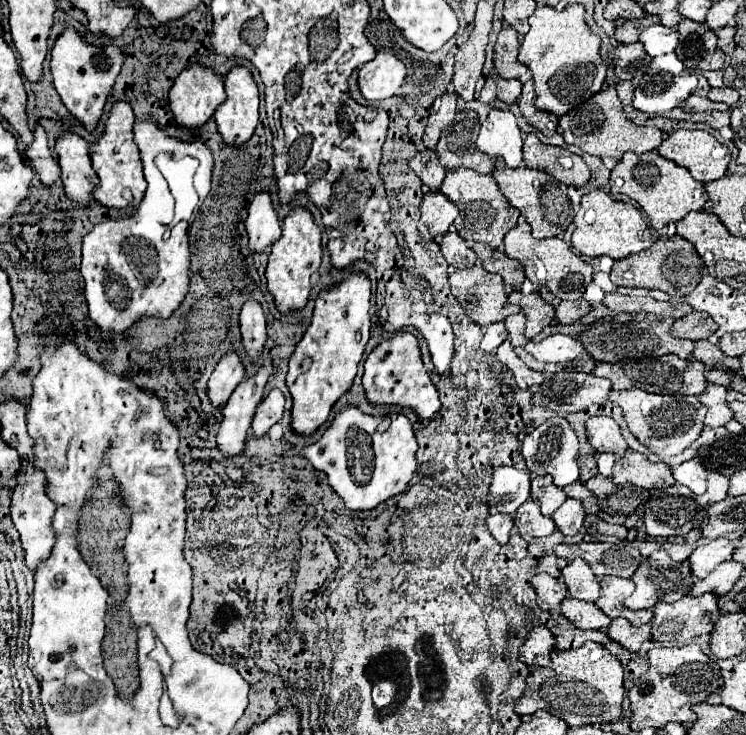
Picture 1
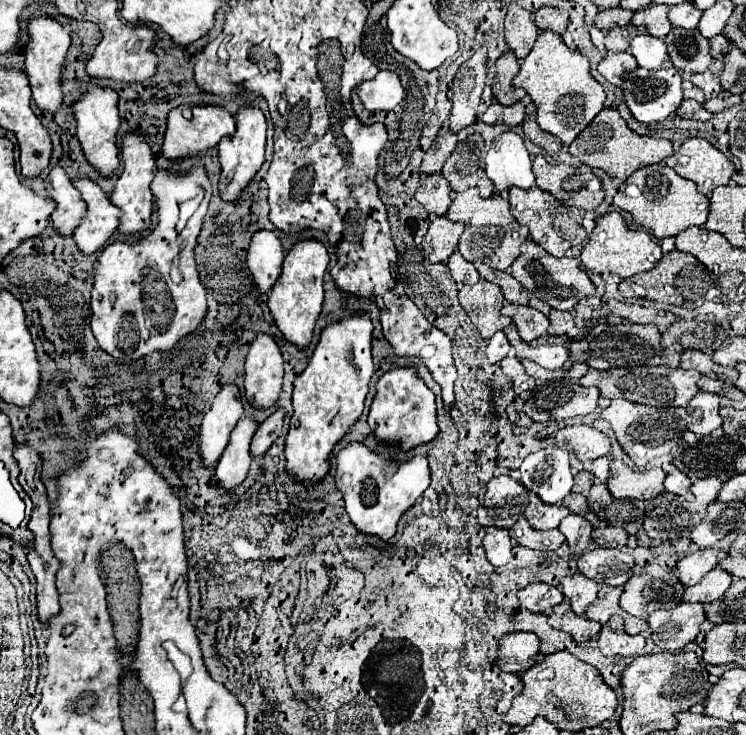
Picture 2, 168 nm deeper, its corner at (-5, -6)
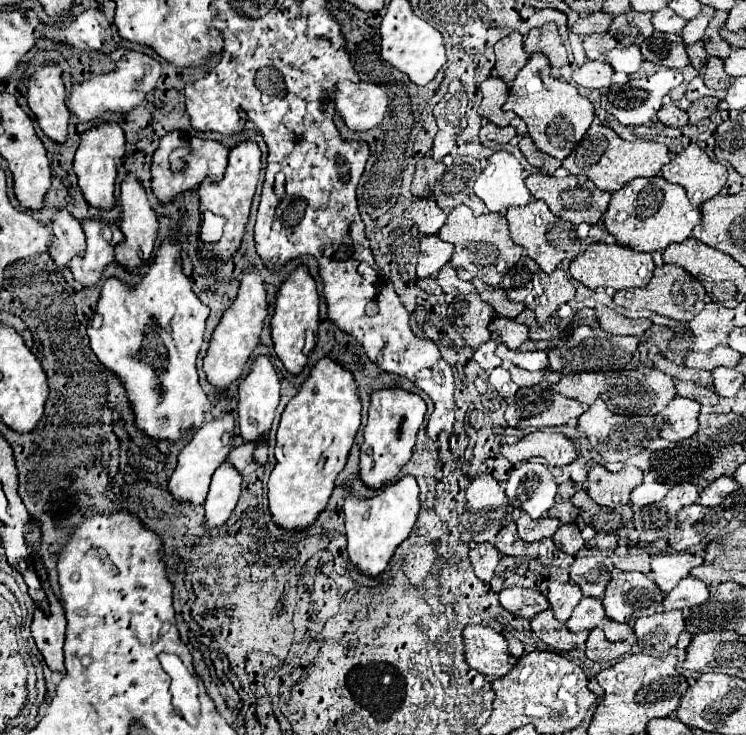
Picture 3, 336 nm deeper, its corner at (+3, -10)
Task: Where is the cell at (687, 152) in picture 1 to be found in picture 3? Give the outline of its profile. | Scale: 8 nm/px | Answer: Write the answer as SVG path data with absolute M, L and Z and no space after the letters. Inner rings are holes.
M690 143L682 153L662 167L662 177L670 183L682 185L690 203L700 207L704 201L720 193L728 171L722 163L712 161L698 145Z

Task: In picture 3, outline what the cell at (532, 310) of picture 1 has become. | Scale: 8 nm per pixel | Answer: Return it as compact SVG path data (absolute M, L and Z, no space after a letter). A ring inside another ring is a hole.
M494 317L492 323L488 325L492 333L498 333L510 349L518 349L526 339L528 339L528 325L518 323L516 319L508 317Z

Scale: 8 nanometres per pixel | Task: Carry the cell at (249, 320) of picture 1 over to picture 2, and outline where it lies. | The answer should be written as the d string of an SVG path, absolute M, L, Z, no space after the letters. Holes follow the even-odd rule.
M258 335L246 357L244 395L254 409L274 407L282 393L284 361L278 345L268 335Z

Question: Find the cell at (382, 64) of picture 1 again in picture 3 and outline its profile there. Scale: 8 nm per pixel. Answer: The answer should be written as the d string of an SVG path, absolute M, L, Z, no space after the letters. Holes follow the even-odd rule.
M340 81L336 109L352 131L366 131L382 123L388 111L388 95L376 83Z

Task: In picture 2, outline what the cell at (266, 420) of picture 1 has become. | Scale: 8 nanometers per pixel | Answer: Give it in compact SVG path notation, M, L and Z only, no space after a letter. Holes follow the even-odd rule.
M276 409L254 433L252 437L252 443L250 443L250 453L254 457L258 455L264 455L270 445L280 437L282 433L282 425L284 425L284 409Z

